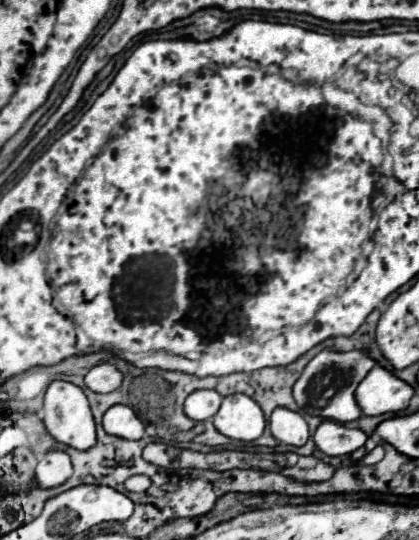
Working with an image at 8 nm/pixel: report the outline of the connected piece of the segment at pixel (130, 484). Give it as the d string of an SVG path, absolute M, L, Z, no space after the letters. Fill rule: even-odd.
M133 475L133 477L129 477L129 479L125 481L125 489L127 489L127 491L137 491L137 493L147 491L149 485L151 485L151 481L149 481L149 477L145 477L145 475Z

